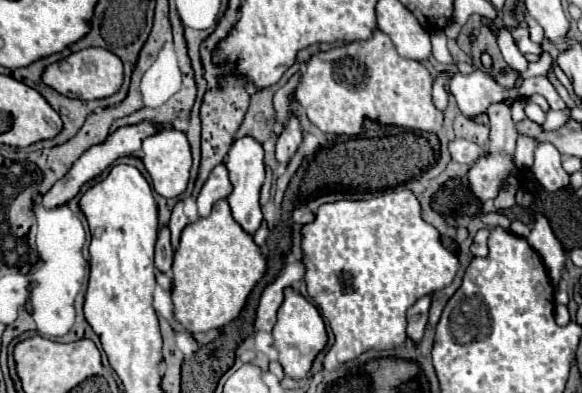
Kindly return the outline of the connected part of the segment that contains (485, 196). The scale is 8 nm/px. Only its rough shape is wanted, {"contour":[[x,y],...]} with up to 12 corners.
{"contour":[[505,102],[491,104],[487,156],[467,172],[481,202],[513,170],[517,130]]}

